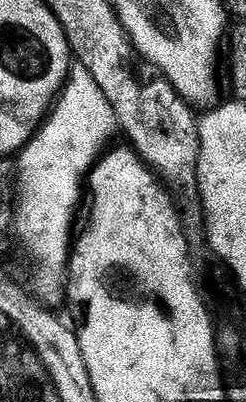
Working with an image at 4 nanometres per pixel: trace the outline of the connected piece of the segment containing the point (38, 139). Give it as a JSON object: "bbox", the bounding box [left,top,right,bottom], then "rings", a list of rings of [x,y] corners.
{"bbox":[17,67,112,307],"rings":[[[71,67],[67,70],[67,80],[63,82],[53,108],[44,116],[39,128],[31,134],[27,144],[17,154],[19,160],[17,229],[19,227],[23,249],[27,252],[28,259],[32,261],[30,288],[34,296],[42,299],[48,306],[55,307],[58,301],[64,300],[65,278],[69,273],[69,254],[73,249],[71,224],[74,223],[75,212],[79,209],[79,196],[82,193],[84,196],[85,193],[85,178],[93,162],[100,156],[104,148],[104,134],[112,125],[111,108],[105,95],[101,95],[101,87],[97,87],[93,75],[89,75],[89,71],[82,67]]]}

